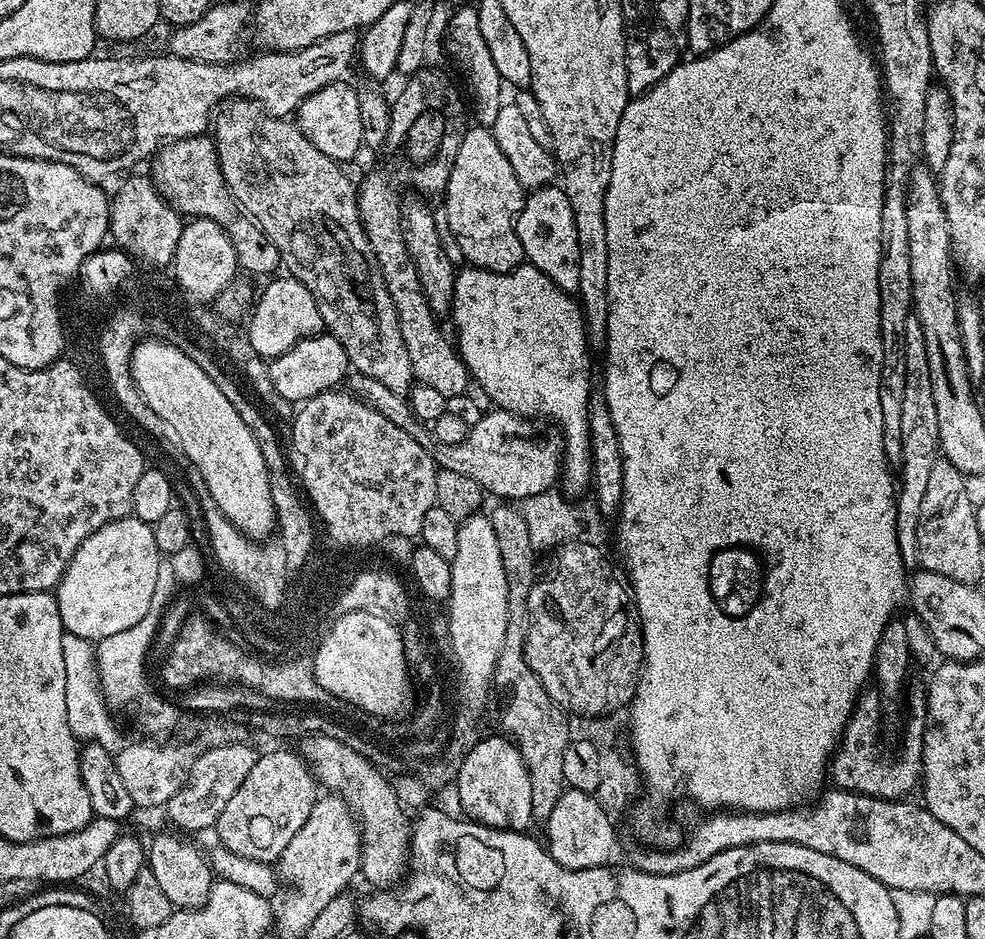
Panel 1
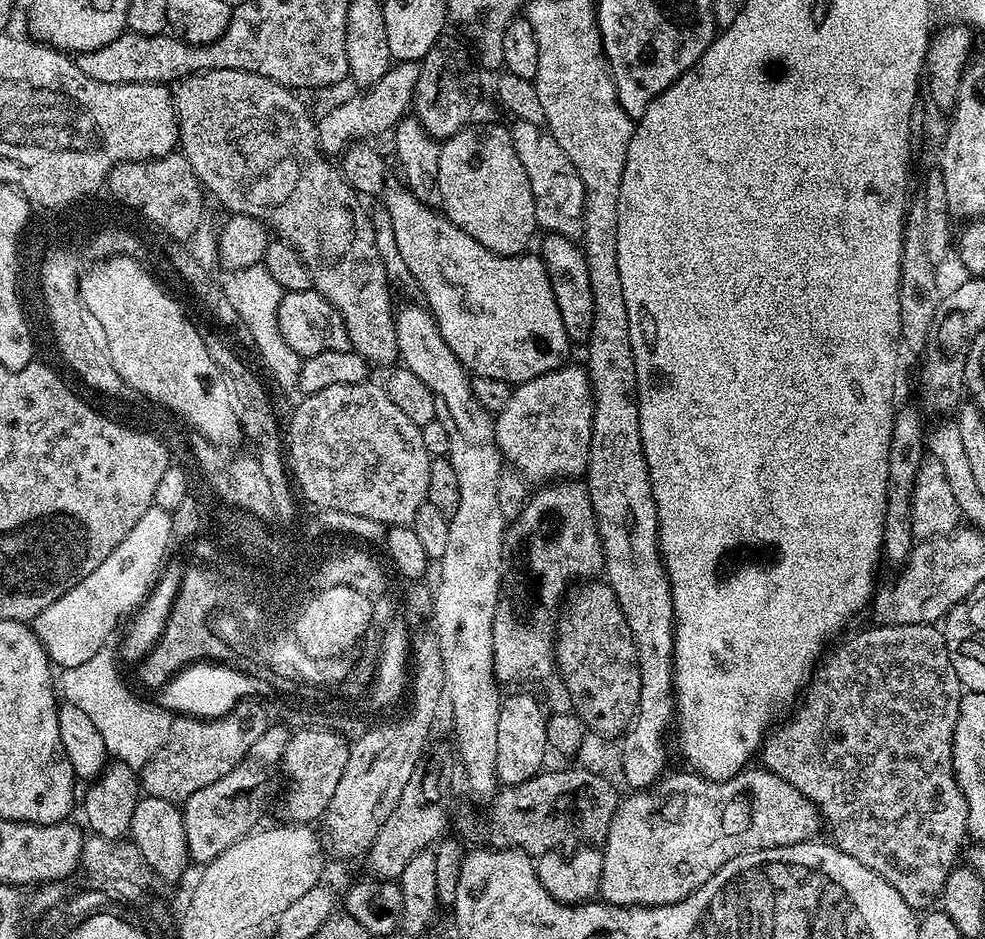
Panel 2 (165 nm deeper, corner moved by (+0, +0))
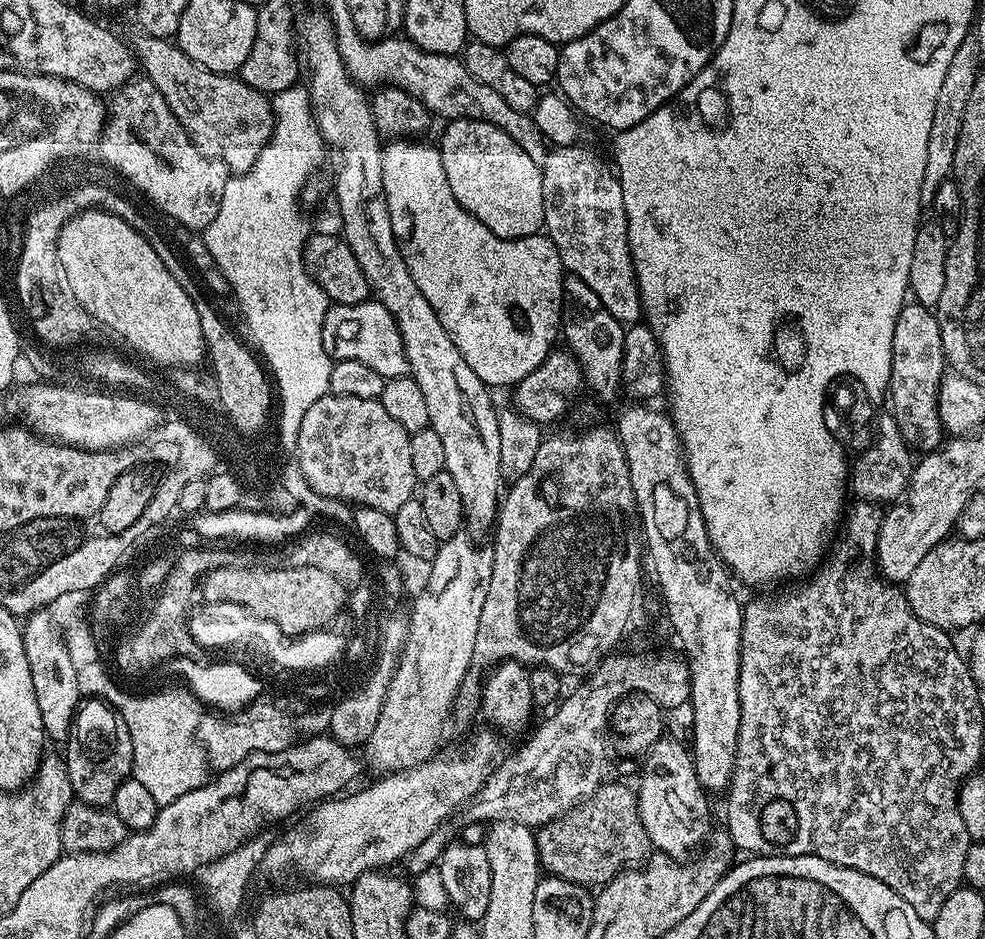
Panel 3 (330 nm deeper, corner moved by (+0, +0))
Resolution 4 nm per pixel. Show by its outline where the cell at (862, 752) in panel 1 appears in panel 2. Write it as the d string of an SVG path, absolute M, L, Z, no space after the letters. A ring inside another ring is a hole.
M880 624L879 626L869 627L867 631L871 636L884 636L888 640L888 644L892 644L896 648L896 652L894 652L896 664L894 666L898 668L898 688L894 686L894 692L886 698L882 698L882 694L874 694L874 692L870 692L870 694L868 692L866 694L856 692L858 694L856 696L856 710L860 706L862 712L856 712L854 716L834 716L834 712L830 712L830 710L834 710L836 700L838 700L836 686L840 686L840 684L836 684L836 682L840 682L838 680L840 678L840 662L846 660L846 658L840 658L839 654L833 651L817 667L802 699L799 701L798 707L787 717L787 720L789 719L788 725L785 728L777 727L775 730L769 731L762 745L763 767L788 784L792 784L794 790L801 792L811 804L819 808L820 819L826 825L826 832L828 828L829 834L832 835L830 840L835 848L850 854L850 858L858 858L858 862L862 862L862 866L866 866L871 872L877 872L890 886L894 886L894 890L898 890L898 894L902 894L906 906L910 906L913 910L928 910L935 905L932 904L935 900L937 903L938 897L943 893L946 878L953 868L957 867L959 860L956 859L959 856L961 859L962 849L965 847L964 840L966 841L968 836L966 798L958 786L956 775L952 769L952 739L954 738L954 726L958 722L962 685L958 674L954 674L954 666L950 662L950 654L946 650L944 633L936 624Z

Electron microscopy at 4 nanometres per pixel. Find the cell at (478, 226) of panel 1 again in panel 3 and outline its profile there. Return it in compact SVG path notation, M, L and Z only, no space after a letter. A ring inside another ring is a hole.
M449 120L443 127L444 137L438 141L442 170L446 170L446 182L450 182L450 190L454 190L454 198L458 198L460 205L471 216L478 218L478 222L482 222L493 237L517 240L537 235L544 228L541 165L526 155L526 150L522 150L510 134L485 120Z

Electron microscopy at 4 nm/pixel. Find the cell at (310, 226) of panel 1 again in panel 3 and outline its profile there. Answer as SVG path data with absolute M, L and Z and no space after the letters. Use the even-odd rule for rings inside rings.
M143 30L137 31L137 36L130 40L135 51L139 67L146 71L147 79L154 82L156 89L166 98L166 106L178 118L180 125L186 130L186 134L207 156L215 156L227 166L229 173L243 174L249 172L254 166L262 149L268 145L268 139L272 137L272 101L259 87L243 84L236 74L211 72L203 68L198 62L191 60L180 48L179 44L163 36L152 36Z

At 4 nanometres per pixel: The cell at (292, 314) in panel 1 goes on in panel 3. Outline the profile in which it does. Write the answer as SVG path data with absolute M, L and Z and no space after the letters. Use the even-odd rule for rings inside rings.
M375 298L357 304L332 304L322 326L322 342L326 346L326 354L333 361L363 362L370 366L370 370L382 374L385 381L409 375L406 346L402 346L398 322L394 322L390 310Z

